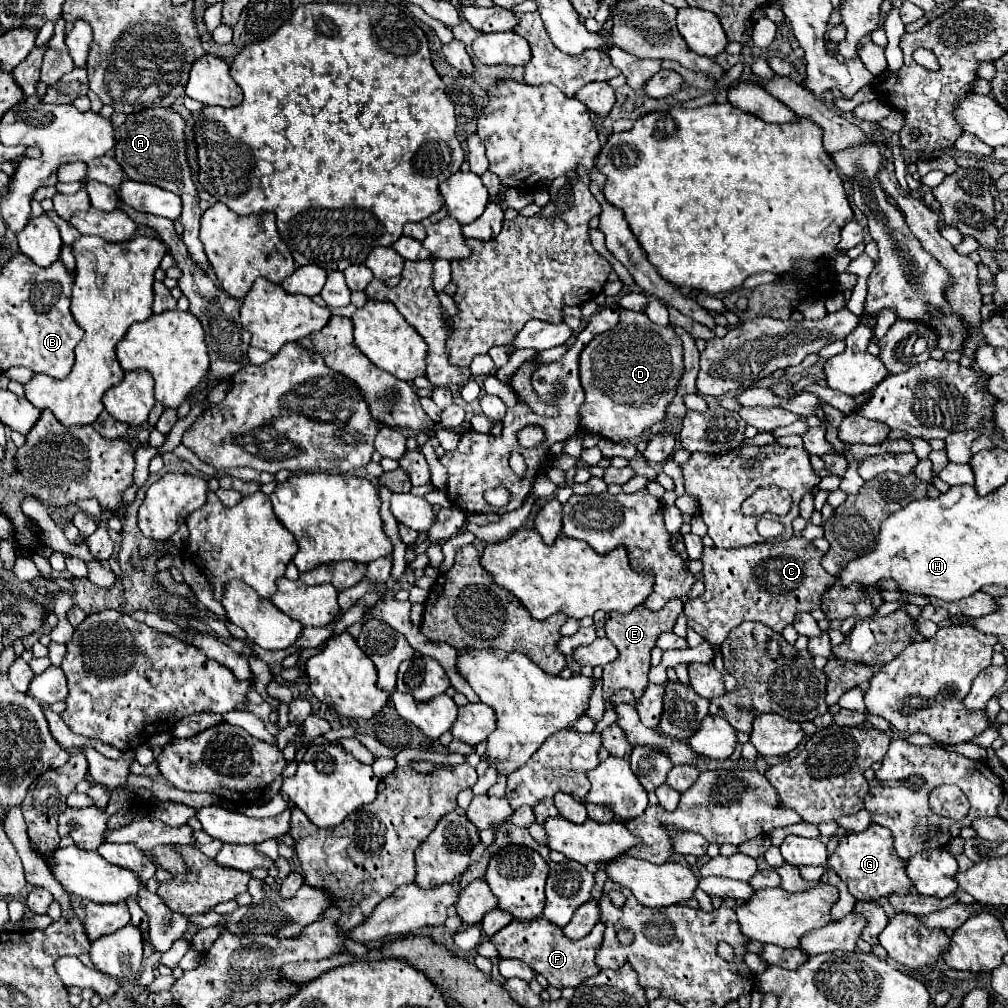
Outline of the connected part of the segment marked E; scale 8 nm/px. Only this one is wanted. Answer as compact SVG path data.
M670 600L662 610L646 610L642 604L636 606L632 612L628 614L606 614L606 636L612 640L612 644L618 648L618 658L614 662L610 662L604 668L604 700L608 702L608 696L614 690L620 688L630 688L636 696L636 700L642 696L646 684L648 684L648 670L650 670L650 652L656 646L656 640L662 632L670 632L678 620L682 612L682 600Z

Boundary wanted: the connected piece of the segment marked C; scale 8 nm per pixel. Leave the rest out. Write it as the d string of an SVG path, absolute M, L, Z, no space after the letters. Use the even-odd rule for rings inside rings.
M792 536L786 542L750 544L744 548L734 548L734 550L720 550L716 546L704 548L700 558L700 562L704 564L704 594L698 598L688 598L688 602L684 602L688 628L698 632L712 646L720 646L724 638L728 636L728 632L746 620L762 622L780 634L788 624L792 624L796 614L812 612L814 608L820 608L820 598L824 590L838 580L836 576L828 574L820 566L820 558L822 558L822 552L810 540L802 536Z

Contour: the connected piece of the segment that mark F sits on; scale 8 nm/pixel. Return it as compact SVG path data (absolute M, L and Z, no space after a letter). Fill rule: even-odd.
M540 916L534 920L512 920L510 926L506 926L506 930L500 930L490 940L496 944L500 958L516 958L526 962L534 972L542 974L552 986L562 990L562 988L576 988L586 978L596 976L600 972L598 966L594 964L594 954L602 944L602 936L604 936L604 924L598 922L592 928L592 932L582 940L570 940L564 938L560 928L556 928L554 924L546 922Z

